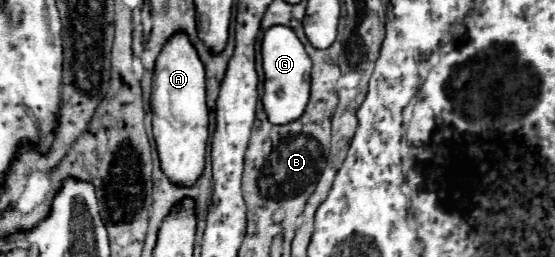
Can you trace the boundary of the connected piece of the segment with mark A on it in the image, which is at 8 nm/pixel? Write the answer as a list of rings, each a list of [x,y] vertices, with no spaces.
[[[184,34],[172,36],[162,48],[152,84],[154,140],[160,156],[160,168],[176,186],[194,186],[204,172],[204,156],[208,142],[208,106],[204,66]]]

